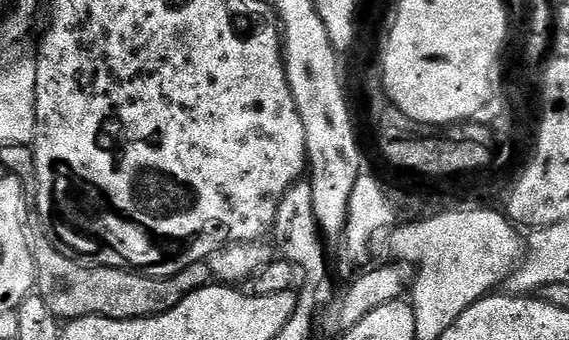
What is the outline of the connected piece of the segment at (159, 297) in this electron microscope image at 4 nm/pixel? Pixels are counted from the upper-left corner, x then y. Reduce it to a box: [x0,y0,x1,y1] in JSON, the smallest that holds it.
[32,236,211,322]

